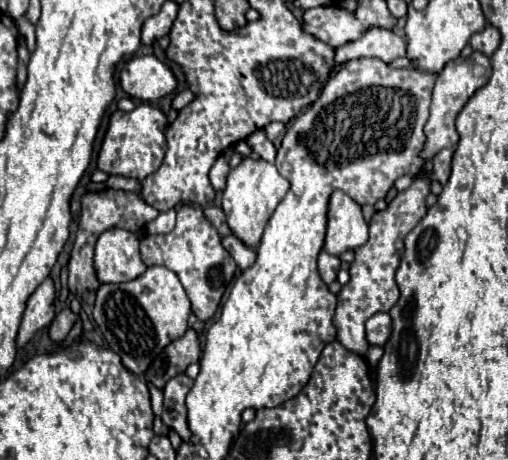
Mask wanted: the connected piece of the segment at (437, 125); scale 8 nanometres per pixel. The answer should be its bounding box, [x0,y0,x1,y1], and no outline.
[422,52,492,160]

